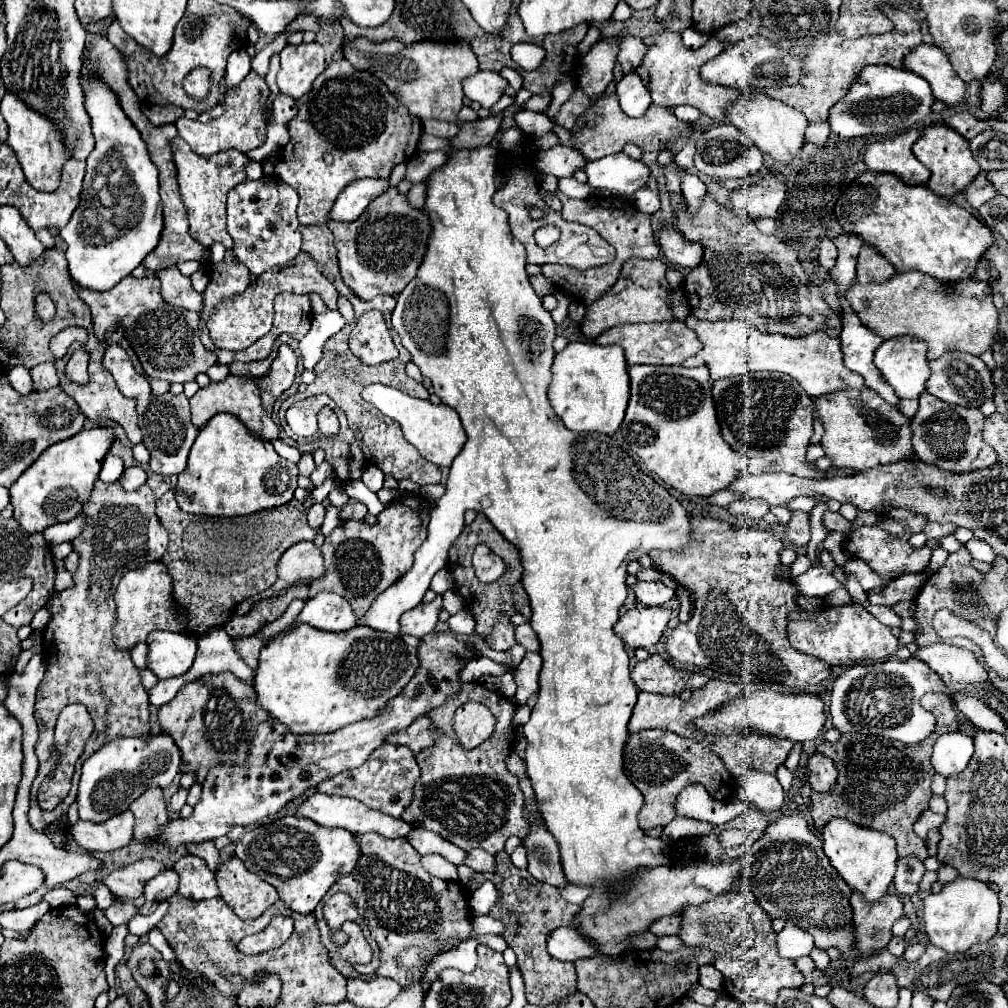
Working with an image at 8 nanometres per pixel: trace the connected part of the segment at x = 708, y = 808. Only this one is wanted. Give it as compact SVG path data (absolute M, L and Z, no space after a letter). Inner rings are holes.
M700 786L686 788L676 800L676 812L680 816L710 822L714 826L726 824L728 820L742 814L746 808L748 808L748 804L744 800L738 800L738 798L732 802L716 802Z

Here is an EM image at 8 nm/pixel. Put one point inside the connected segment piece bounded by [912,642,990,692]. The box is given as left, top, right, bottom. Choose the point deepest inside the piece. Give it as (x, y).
(959, 668)

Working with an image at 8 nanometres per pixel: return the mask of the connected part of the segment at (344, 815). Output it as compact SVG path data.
M314 794L314 796L306 798L296 808L296 816L310 818L316 824L322 824L322 826L342 826L350 832L360 832L360 834L376 832L376 834L382 834L386 838L404 838L412 830L412 826L404 820L394 820L390 816L382 816L380 812L374 812L374 810L366 808L364 804L358 804L356 800L350 800L350 798L344 798L344 796L328 796L328 794Z

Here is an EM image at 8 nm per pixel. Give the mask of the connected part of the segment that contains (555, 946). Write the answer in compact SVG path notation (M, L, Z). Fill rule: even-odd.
M556 928L556 932L548 936L548 946L550 950L554 950L554 956L558 960L568 962L576 962L580 958L596 954L596 948L574 928Z

